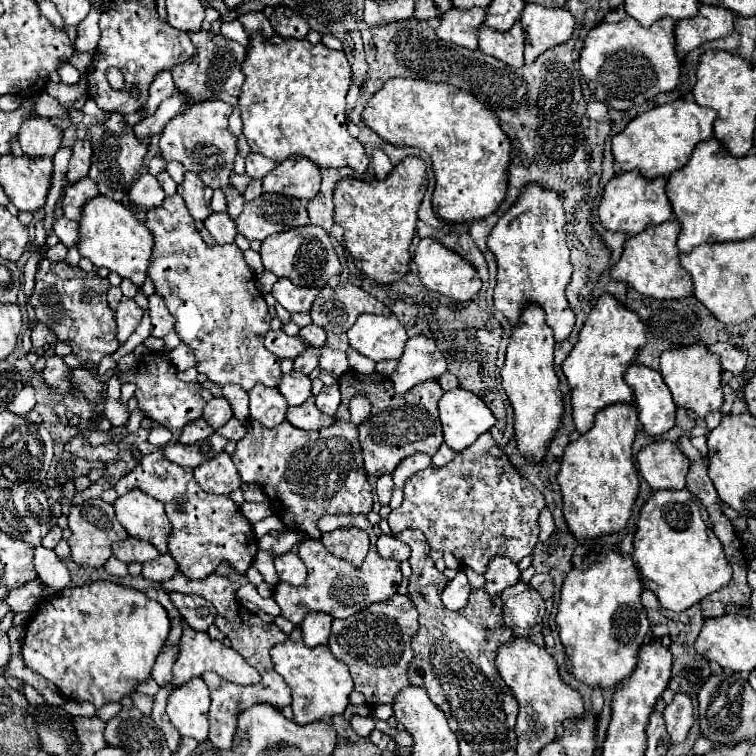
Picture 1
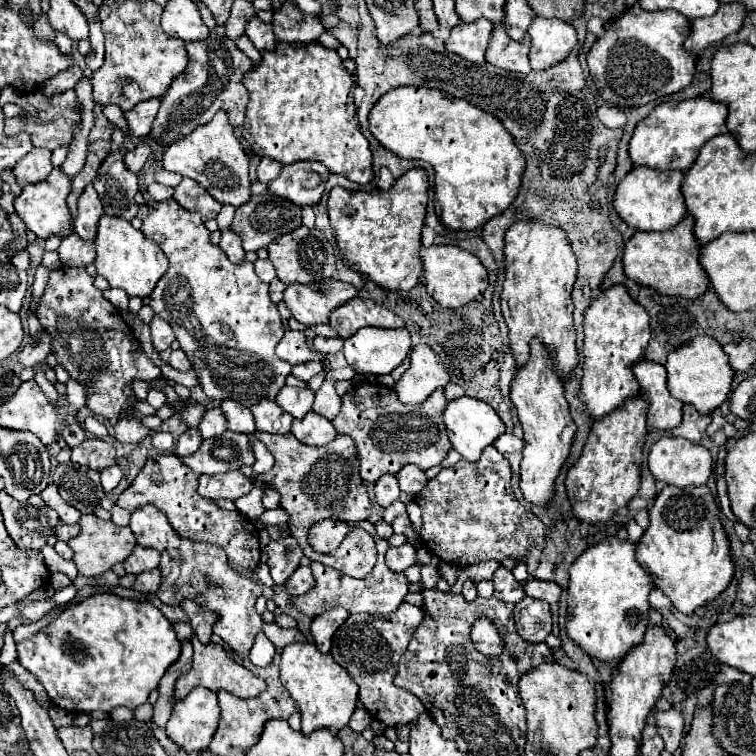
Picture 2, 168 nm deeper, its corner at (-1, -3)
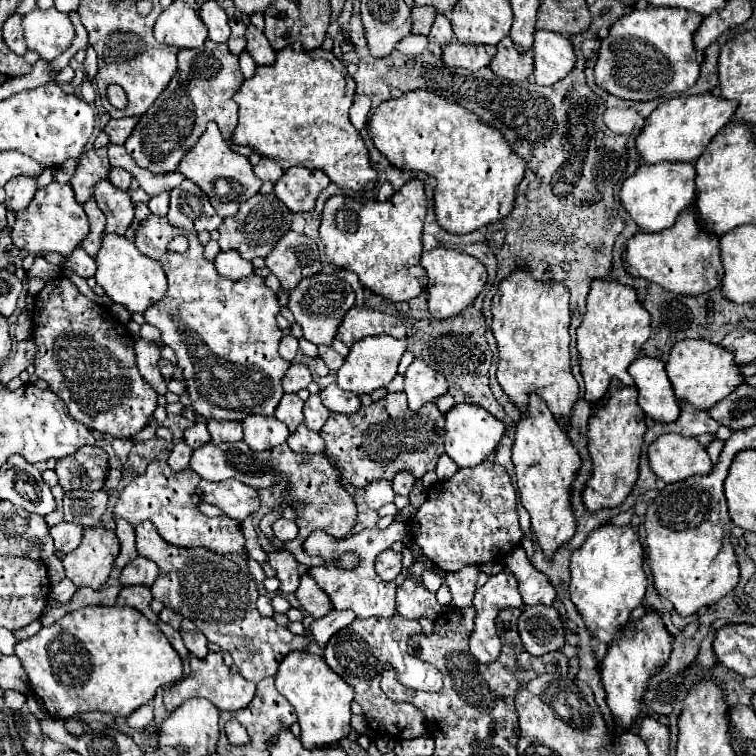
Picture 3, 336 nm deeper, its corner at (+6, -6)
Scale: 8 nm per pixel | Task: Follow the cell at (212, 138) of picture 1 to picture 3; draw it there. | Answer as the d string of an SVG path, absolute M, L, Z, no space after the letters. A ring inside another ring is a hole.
M214 121L208 123L206 131L200 135L196 145L186 151L184 159L178 165L178 171L186 179L194 181L208 195L212 207L216 209L216 213L220 217L234 215L238 211L240 203L244 203L252 195L256 195L260 185L262 185L262 181L254 175L250 161L246 157L238 155L236 151L232 151L232 147L222 139L222 135L218 131L218 125Z

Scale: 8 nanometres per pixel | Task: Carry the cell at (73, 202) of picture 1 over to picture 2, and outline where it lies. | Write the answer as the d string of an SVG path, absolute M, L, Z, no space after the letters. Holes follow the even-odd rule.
M89 184L79 198L79 214L75 218L75 232L83 240L93 242L95 236L97 236L97 222L99 222L101 216L103 216L101 200L99 200L95 188Z

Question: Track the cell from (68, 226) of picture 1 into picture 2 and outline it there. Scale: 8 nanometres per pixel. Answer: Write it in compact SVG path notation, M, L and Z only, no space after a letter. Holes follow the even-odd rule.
M77 234L65 236L57 252L65 266L89 266L95 262L95 256L97 256L93 242L87 242Z

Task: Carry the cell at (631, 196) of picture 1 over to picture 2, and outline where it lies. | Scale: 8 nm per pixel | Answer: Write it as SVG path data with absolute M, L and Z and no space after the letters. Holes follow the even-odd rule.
M633 166L633 170L619 182L615 190L615 210L633 228L643 232L663 232L677 226L685 214L685 198L681 194L683 172L679 170L653 170L645 166Z

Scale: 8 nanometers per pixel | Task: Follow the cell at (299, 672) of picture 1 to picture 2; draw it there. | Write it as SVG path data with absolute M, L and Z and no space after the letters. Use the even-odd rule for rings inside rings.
M301 642L301 644L289 644L283 649L281 654L281 662L279 665L280 679L283 686L289 690L289 694L293 696L293 700L299 706L301 712L301 732L307 736L313 730L319 728L345 728L357 708L357 694L359 694L359 686L351 680L351 676L347 674L345 668L341 668L337 662L333 660L331 654L321 654L317 650L317 646L313 642Z

